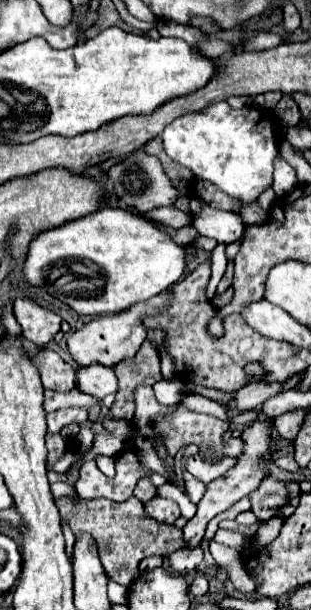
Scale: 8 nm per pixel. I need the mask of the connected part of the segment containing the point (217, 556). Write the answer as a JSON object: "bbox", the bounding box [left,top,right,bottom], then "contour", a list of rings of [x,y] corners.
{"bbox":[210,541,256,593],"contour":[[[210,541],[210,553],[214,557],[214,563],[218,567],[222,567],[226,573],[228,573],[228,579],[232,581],[232,585],[242,591],[242,593],[254,593],[256,585],[254,581],[248,577],[244,565],[242,565],[242,559],[240,559],[240,553],[222,545],[222,543],[216,543],[216,541]]]}

